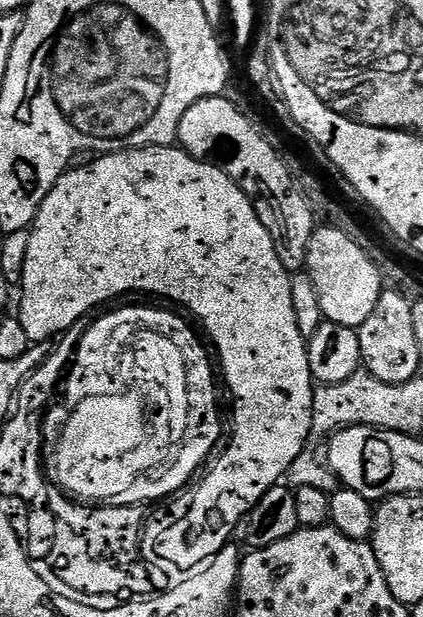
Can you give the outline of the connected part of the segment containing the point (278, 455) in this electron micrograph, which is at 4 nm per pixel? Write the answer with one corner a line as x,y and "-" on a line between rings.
174,145
171,147
134,147
127,151
114,151
112,153
102,154
93,165
89,165
85,169
68,170
62,175
51,193
47,193
47,197
43,201
43,205
39,209
39,213
35,217
32,227
28,230
29,244
27,245
27,261
23,265
23,277
19,284
21,290
21,312
19,318
23,329
27,329
27,337
31,341
45,341
41,339
49,339
52,335
57,335
60,331
65,331
68,327
73,327
85,314
88,313
92,307
97,307
100,303
105,303
108,299
113,299
116,295
125,295
128,291
146,291
149,295
162,295
165,299
170,299
173,303
182,303
185,307
190,307
193,310
193,315
199,322
205,326
205,331
209,334
211,342
217,346
217,355
221,358
221,371
225,374
225,383
229,386
229,391
233,394
233,425
231,431
235,435
233,439
233,451
229,451
229,455
225,455
225,463
221,463
221,467
217,467
217,471
213,471
213,479
209,479
209,483
205,483
205,487
201,487
201,495
197,495
197,504
193,506
193,515
189,515
189,523
185,523
185,527
179,528
178,535
171,536
173,542
174,552
190,555
191,557
199,557
205,555
205,551
214,551
217,547
221,547
221,542
225,540
225,531
229,531
229,527
233,527
233,523
238,523
240,512
249,512
264,495
269,492
272,487
278,486
286,478
292,463
300,454
306,451
307,444
305,443
311,439
312,431
312,399
315,390
315,380
311,373
311,365
309,364
309,348
307,346
306,336
299,333
299,321
295,321
295,305
291,305
291,285
293,280
291,273
283,265
283,261
279,261
279,253
275,253
275,241
271,241
271,233
267,233
267,229
263,225
263,221
259,221
259,217
253,208
253,202
243,193
243,189
235,181
231,181
231,177
227,177
227,173
223,173
223,169
219,169
213,163
205,163
202,159
196,159
193,155
188,155
180,146

